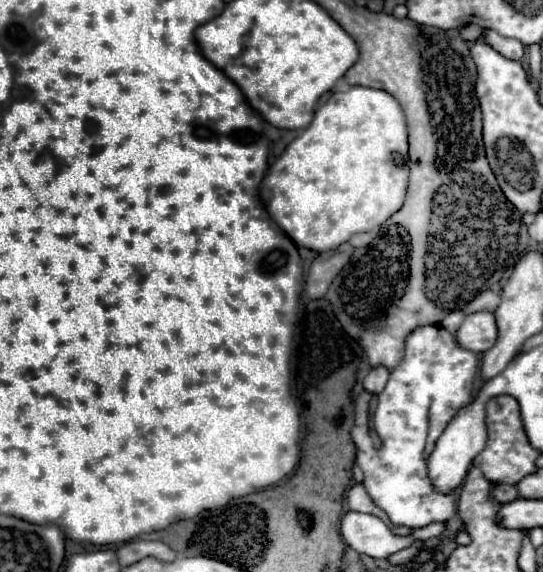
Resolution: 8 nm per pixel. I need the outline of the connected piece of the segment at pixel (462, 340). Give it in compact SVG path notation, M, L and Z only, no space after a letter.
M477 311L467 315L459 331L455 333L459 345L473 353L485 353L495 345L497 325L491 311Z

